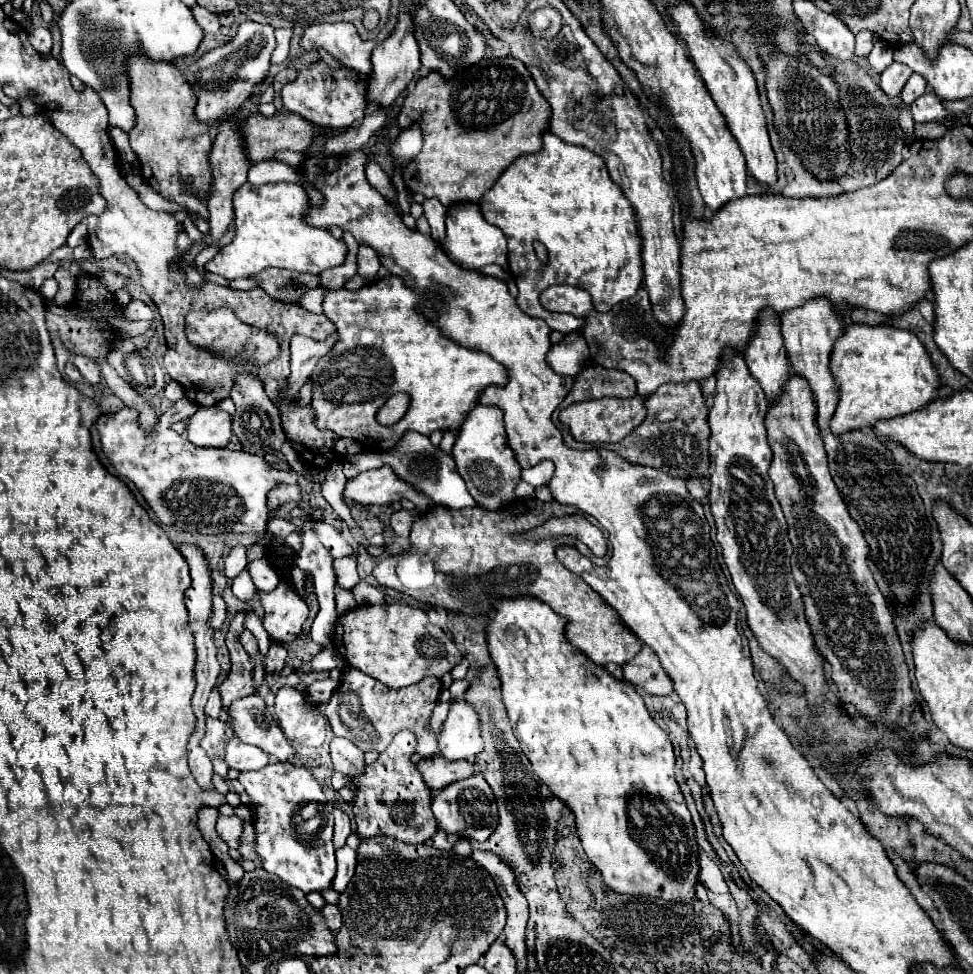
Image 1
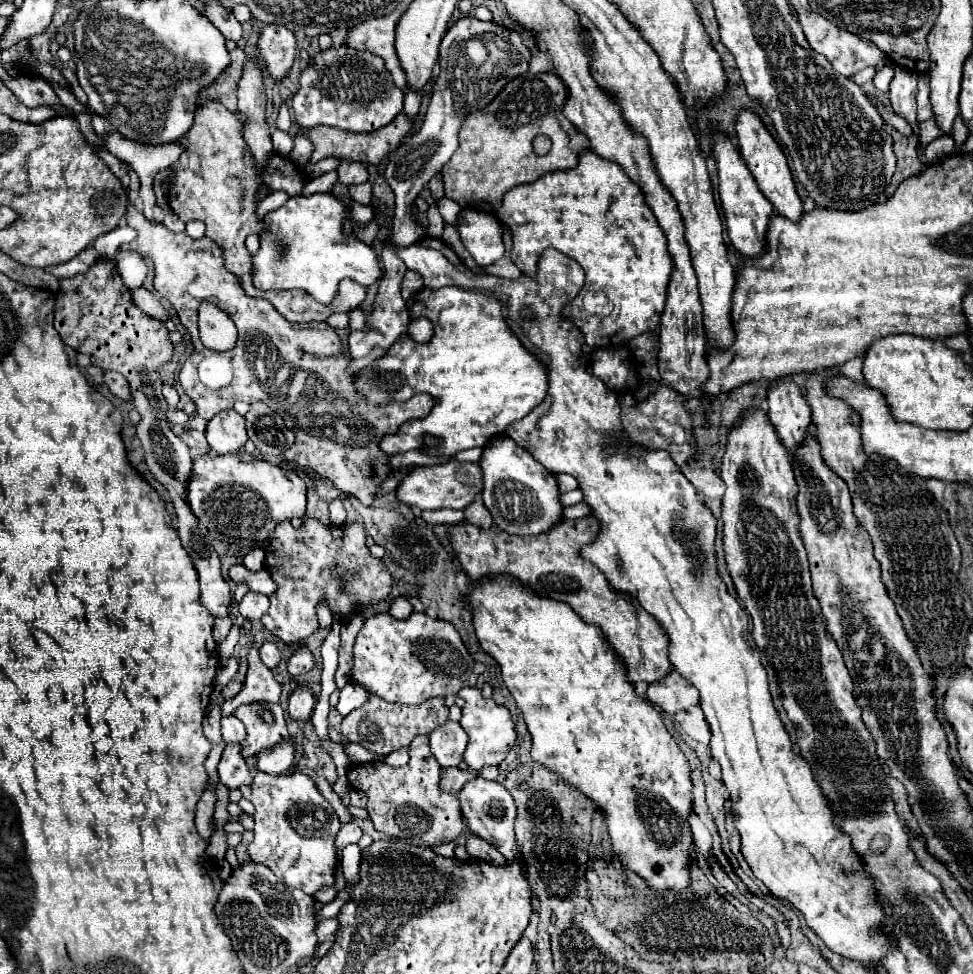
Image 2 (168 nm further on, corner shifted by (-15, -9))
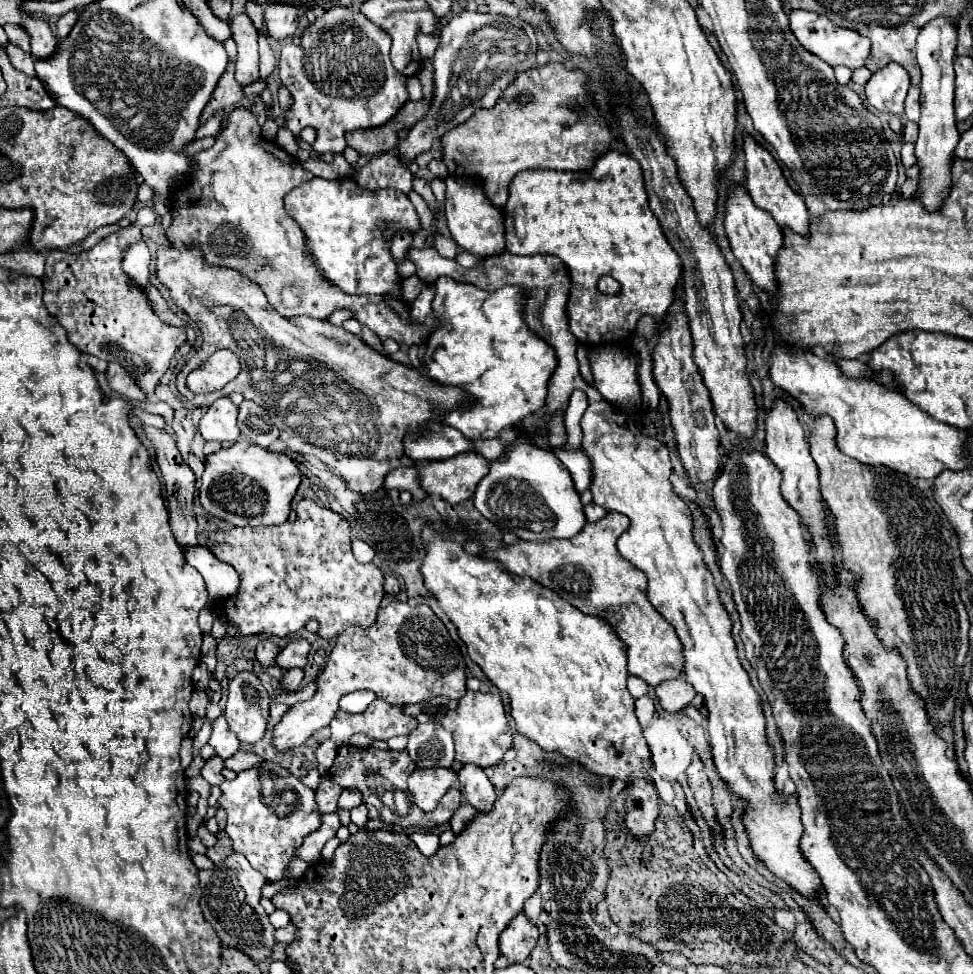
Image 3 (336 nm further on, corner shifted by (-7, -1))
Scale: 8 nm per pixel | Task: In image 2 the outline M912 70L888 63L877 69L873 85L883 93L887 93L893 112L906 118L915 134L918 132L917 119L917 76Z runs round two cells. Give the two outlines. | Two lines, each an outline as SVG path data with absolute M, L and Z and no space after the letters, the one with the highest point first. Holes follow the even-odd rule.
M888 63L882 68L877 69L876 75L874 75L873 78L873 85L883 93L887 93L889 91L890 82L892 82L892 79L894 78L895 74L895 64L894 63Z
M895 65L894 78L887 92L891 109L910 122L915 134L919 125L916 100L918 75L908 68Z

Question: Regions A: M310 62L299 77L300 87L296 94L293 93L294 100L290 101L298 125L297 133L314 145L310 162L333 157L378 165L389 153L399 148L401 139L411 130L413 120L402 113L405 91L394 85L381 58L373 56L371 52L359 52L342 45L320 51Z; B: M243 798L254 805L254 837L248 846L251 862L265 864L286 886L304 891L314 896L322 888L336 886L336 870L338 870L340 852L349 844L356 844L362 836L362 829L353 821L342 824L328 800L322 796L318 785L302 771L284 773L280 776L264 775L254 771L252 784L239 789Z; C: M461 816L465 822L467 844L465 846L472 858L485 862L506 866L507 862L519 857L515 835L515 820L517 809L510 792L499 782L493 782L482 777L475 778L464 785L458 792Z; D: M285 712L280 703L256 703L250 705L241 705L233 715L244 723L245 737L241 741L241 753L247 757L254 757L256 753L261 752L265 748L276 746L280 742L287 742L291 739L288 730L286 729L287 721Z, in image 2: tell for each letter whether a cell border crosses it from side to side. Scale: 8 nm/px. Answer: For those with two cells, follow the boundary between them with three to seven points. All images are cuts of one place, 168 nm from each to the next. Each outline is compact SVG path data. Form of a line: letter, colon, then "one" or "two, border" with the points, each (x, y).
A: two, border (401, 111), (389, 123), (367, 132), (348, 131), (325, 124), (301, 126), (298, 128)
B: two, border (342, 824), (334, 841), (335, 846), (340, 851)
C: two, border (466, 834), (473, 833), (485, 839), (508, 860)
D: one

